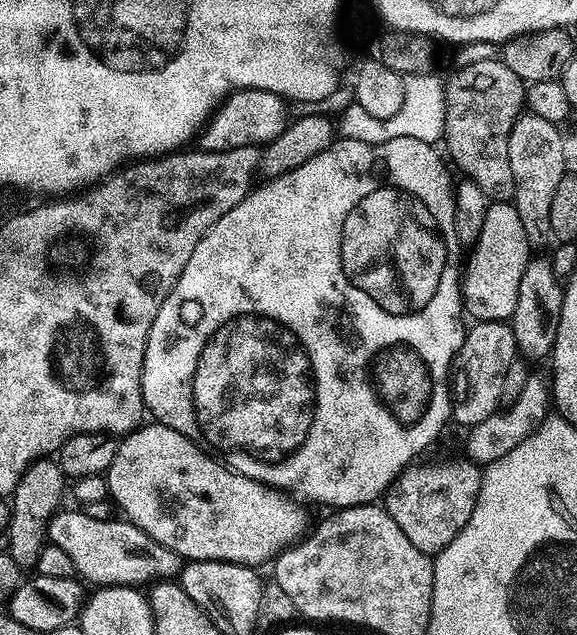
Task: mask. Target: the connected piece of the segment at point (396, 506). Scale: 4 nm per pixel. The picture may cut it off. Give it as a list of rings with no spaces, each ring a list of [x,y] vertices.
[[[467,458],[451,464],[436,460],[433,464],[413,462],[397,476],[382,497],[382,507],[398,522],[398,527],[418,550],[429,554],[441,552],[459,534],[462,526],[470,522],[476,499],[480,493],[481,469]]]

